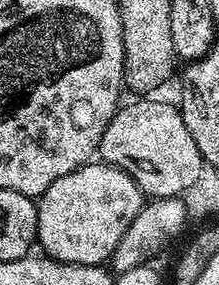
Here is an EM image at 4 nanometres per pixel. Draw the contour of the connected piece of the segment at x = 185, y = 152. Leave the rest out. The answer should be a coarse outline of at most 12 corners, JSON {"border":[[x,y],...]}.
{"border":[[174,103],[122,105],[100,161],[146,199],[184,196],[203,167]]}

